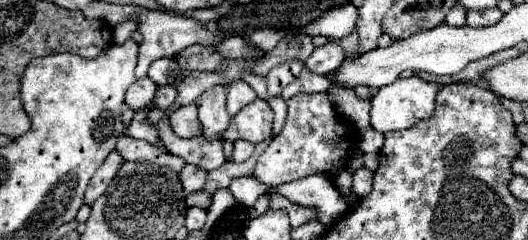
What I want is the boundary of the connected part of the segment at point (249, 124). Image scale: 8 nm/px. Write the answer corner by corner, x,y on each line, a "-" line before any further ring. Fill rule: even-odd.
254,99
230,119
230,125
222,133
222,137
226,141
244,139
250,143
260,143
270,137
272,119
274,119
274,113
270,105
264,99

